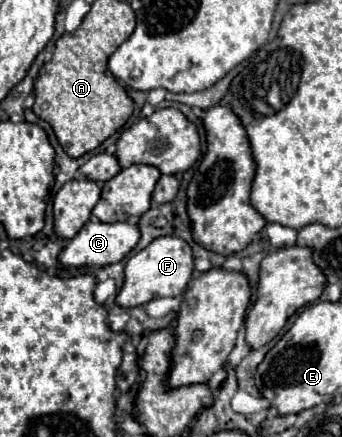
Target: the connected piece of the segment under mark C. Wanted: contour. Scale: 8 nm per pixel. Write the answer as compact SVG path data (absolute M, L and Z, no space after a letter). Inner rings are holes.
M90 219L88 223L84 223L84 227L76 233L74 239L70 239L64 249L58 255L58 261L64 267L92 267L92 265L112 265L122 261L138 243L140 239L140 231L136 225L122 221L122 223L100 223L96 219Z

